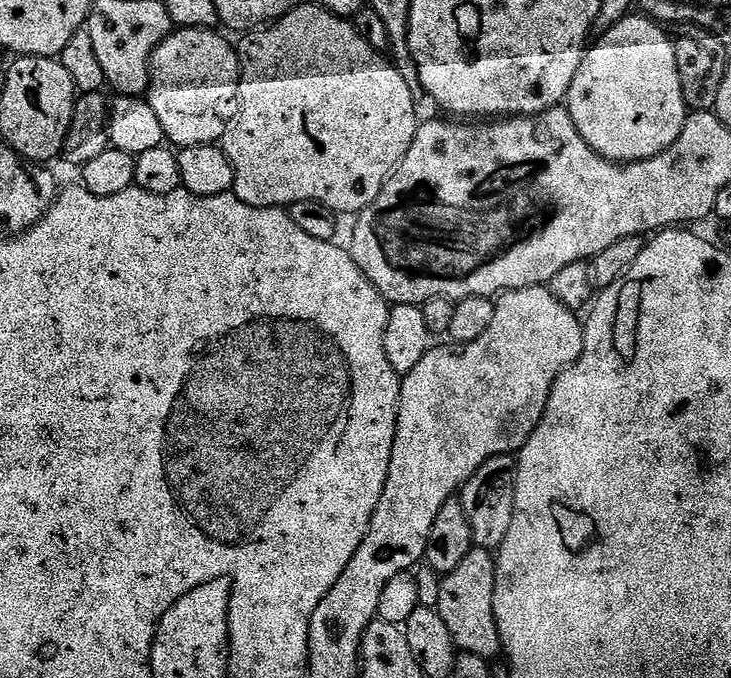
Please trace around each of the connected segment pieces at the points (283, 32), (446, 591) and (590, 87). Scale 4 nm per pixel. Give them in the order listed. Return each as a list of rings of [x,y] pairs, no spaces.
[[[301,3],[300,7],[293,8],[279,20],[269,23],[259,30],[245,31],[241,35],[244,37],[241,38],[240,44],[238,40],[240,114],[226,130],[222,141],[226,158],[234,170],[232,192],[242,202],[246,202],[246,206],[255,208],[287,209],[298,202],[318,202],[337,214],[343,214],[343,212],[359,214],[366,206],[370,206],[374,202],[374,198],[378,198],[388,177],[396,171],[402,158],[406,158],[406,154],[414,142],[414,134],[418,127],[414,114],[414,98],[410,98],[410,86],[406,86],[406,78],[402,78],[402,74],[398,74],[395,64],[387,55],[372,48],[370,42],[366,42],[366,38],[362,38],[362,34],[358,34],[351,19],[335,16],[325,8],[319,7],[315,3],[312,4]]]
[[[473,547],[450,574],[440,581],[436,612],[446,622],[446,630],[454,638],[461,653],[469,652],[489,662],[502,652],[498,626],[494,618],[494,586],[496,585],[496,557],[487,548]]]
[[[629,14],[624,19],[619,20],[613,28],[607,29],[603,33],[604,37],[593,43],[587,49],[582,58],[582,66],[578,66],[578,74],[574,74],[574,82],[570,82],[570,90],[568,91],[568,98],[566,107],[570,118],[574,122],[574,126],[578,130],[578,134],[590,147],[592,147],[599,156],[604,160],[610,160],[614,164],[633,164],[639,160],[649,160],[658,154],[662,154],[671,146],[672,143],[678,139],[684,129],[684,124],[687,122],[690,115],[688,103],[684,100],[682,94],[682,82],[678,78],[678,60],[674,58],[674,46],[672,45],[672,37],[659,23],[653,20],[648,14]]]

